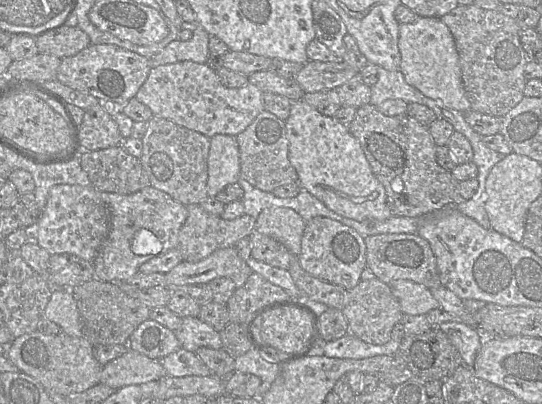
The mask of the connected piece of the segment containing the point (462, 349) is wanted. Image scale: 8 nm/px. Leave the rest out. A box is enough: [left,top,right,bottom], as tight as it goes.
[438,322,484,369]

